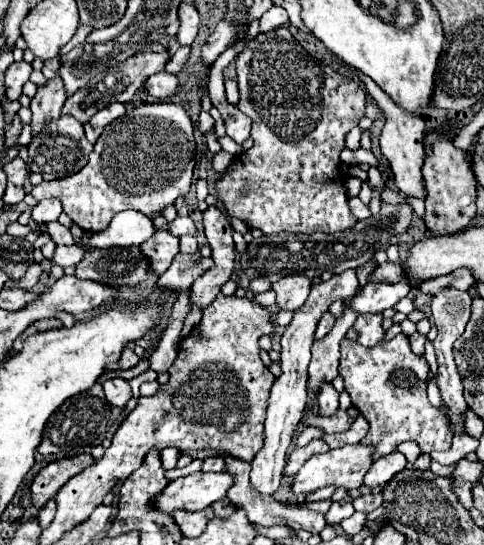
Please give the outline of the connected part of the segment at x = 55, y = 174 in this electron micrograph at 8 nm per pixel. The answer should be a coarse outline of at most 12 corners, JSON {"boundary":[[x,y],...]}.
{"boundary":[[68,114],[28,144],[44,180],[76,174],[92,144]]}

